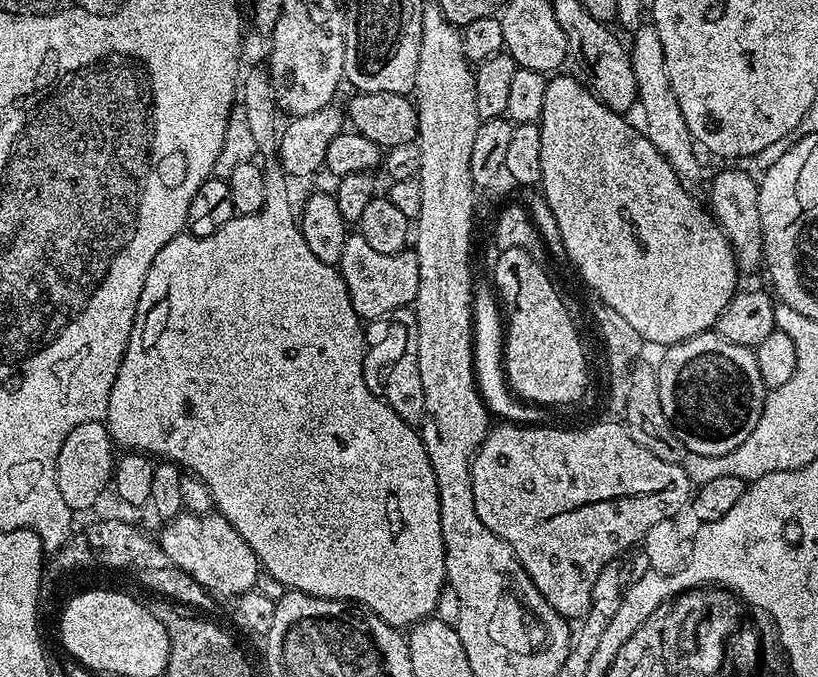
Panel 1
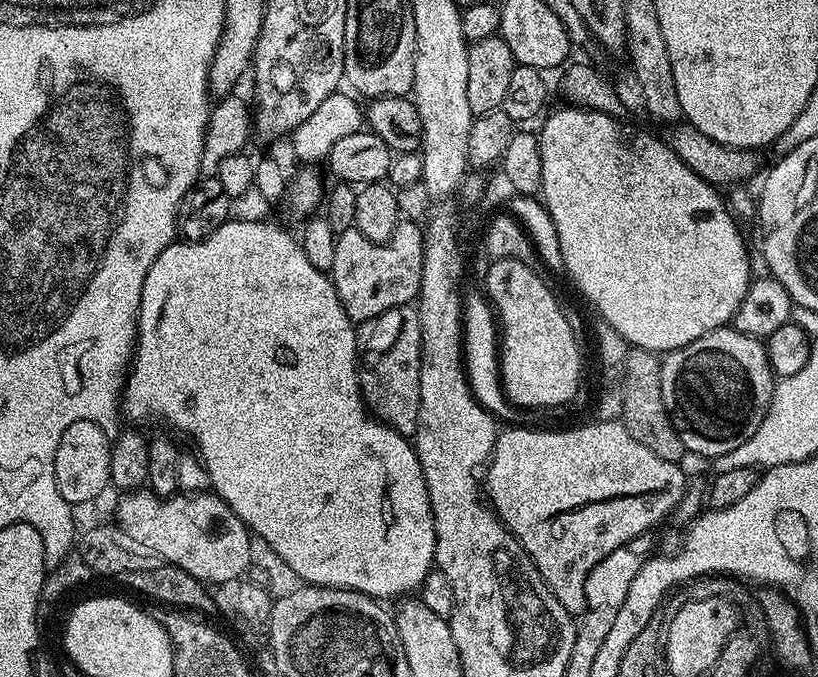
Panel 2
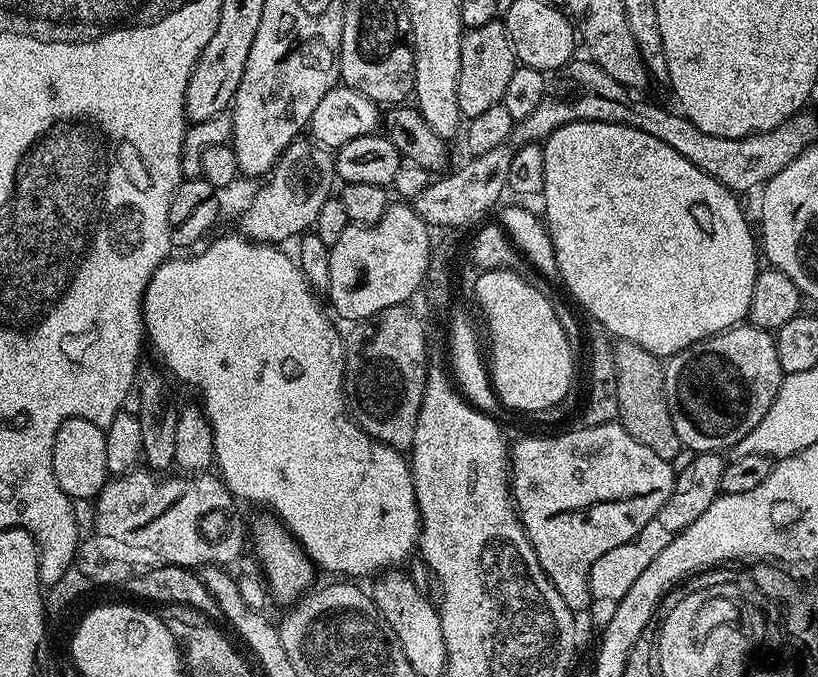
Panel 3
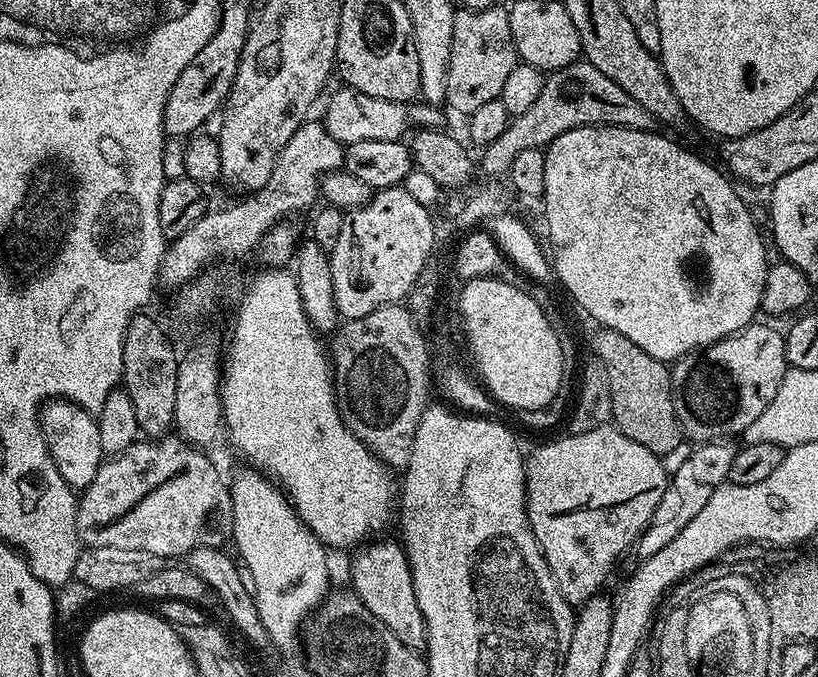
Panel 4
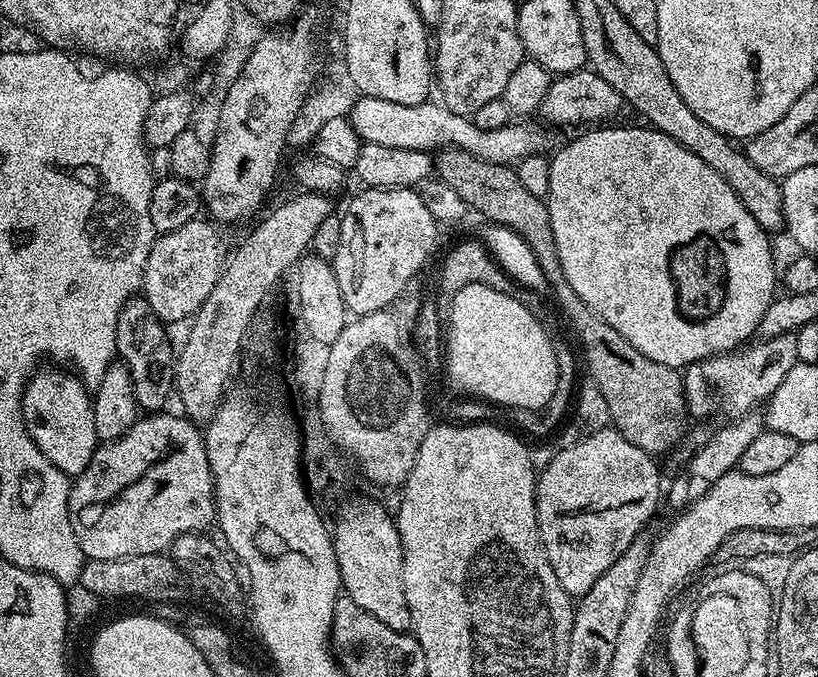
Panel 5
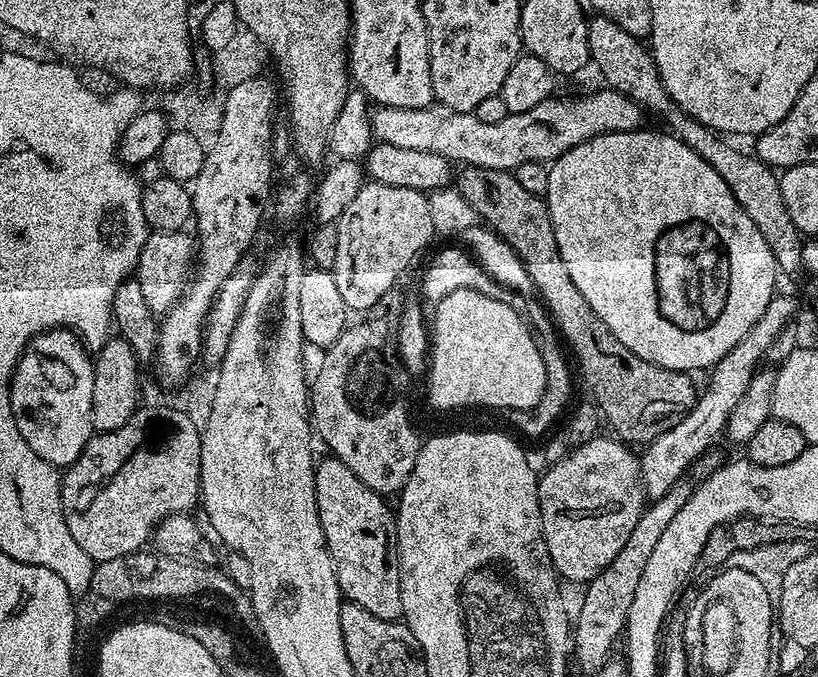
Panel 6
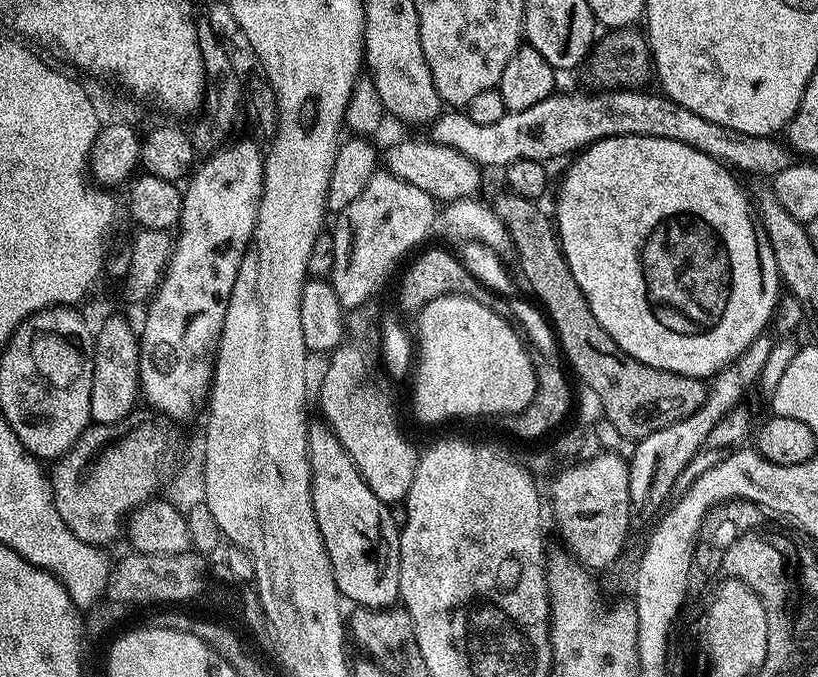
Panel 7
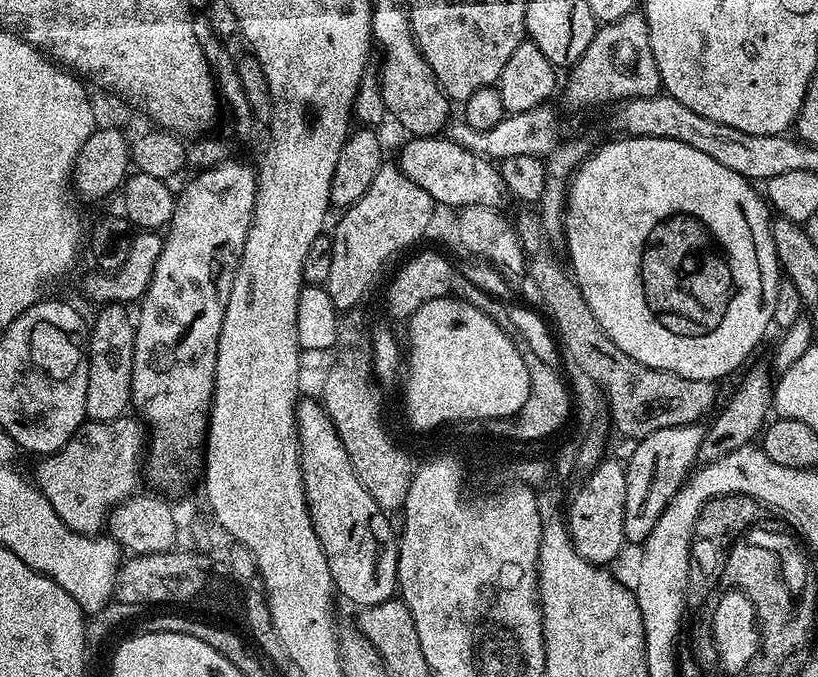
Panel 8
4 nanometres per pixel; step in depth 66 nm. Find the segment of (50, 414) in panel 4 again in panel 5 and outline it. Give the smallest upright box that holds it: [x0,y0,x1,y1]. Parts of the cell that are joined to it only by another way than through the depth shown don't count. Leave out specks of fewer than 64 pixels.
[22,366,98,478]

